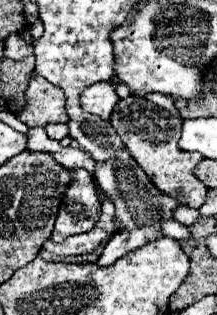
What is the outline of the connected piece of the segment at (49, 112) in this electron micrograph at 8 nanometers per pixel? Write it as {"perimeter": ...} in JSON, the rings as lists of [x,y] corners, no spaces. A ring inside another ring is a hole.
{"perimeter":[[[33,72],[25,90],[25,106],[17,118],[29,128],[45,126],[51,122],[67,122],[63,90],[55,88],[43,76]]]}

